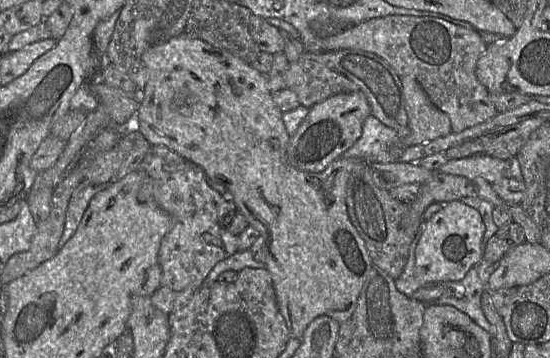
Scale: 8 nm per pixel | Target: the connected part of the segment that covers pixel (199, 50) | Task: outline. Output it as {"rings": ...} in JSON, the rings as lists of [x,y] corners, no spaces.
{"rings":[[[183,33],[146,50],[142,55],[142,61],[149,70],[149,79],[144,90],[140,91],[140,106],[134,119],[134,127],[144,135],[152,146],[163,145],[176,152],[203,169],[208,181],[223,185],[233,195],[237,211],[242,213],[248,225],[255,228],[264,238],[265,269],[271,275],[278,308],[285,319],[291,338],[302,339],[309,324],[321,315],[329,316],[340,324],[348,321],[356,309],[360,292],[374,266],[364,240],[349,219],[346,204],[347,182],[351,172],[357,165],[366,161],[355,158],[339,158],[320,173],[301,171],[289,165],[286,160],[286,149],[291,136],[283,122],[283,113],[273,101],[272,93],[268,89],[267,76],[226,50],[216,48],[205,41]]]}

